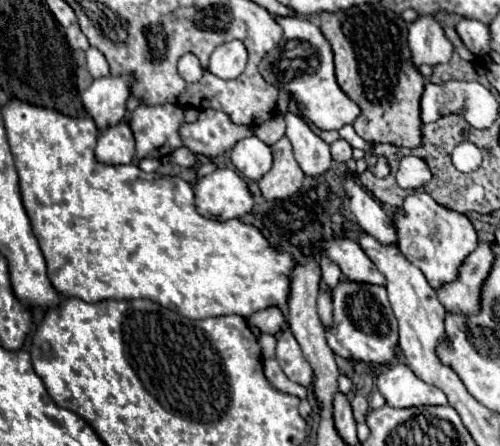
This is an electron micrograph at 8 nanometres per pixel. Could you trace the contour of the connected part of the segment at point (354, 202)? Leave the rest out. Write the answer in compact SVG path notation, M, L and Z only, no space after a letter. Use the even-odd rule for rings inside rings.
M345 174L345 190L349 194L349 210L355 216L357 224L363 232L377 238L381 244L397 244L397 232L393 226L391 216L383 210L383 206L373 200L355 180L351 174Z

